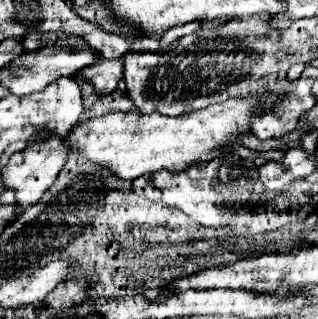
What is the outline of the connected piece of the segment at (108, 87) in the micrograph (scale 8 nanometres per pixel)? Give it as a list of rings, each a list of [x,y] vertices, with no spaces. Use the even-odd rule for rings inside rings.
[[[125,57],[119,59],[101,59],[95,65],[83,69],[83,77],[89,79],[99,93],[107,95],[117,89],[117,83],[123,79],[123,61]]]

